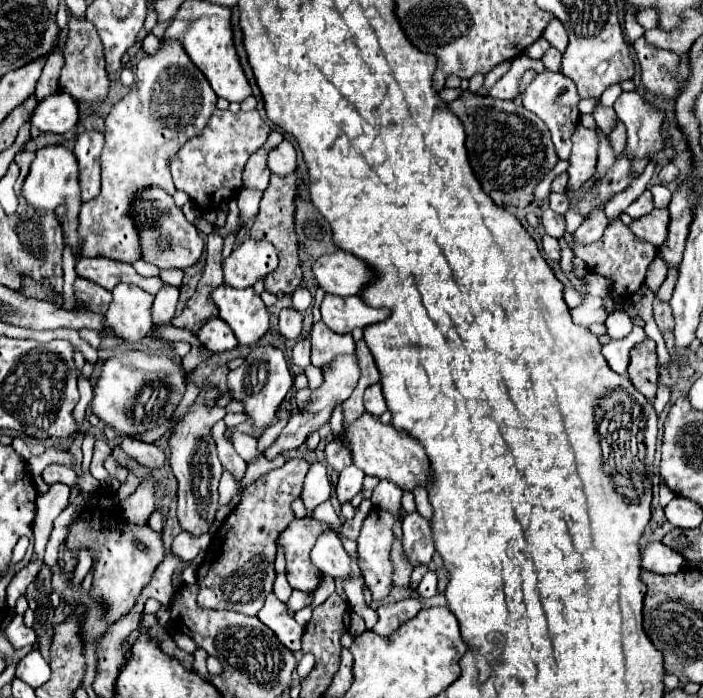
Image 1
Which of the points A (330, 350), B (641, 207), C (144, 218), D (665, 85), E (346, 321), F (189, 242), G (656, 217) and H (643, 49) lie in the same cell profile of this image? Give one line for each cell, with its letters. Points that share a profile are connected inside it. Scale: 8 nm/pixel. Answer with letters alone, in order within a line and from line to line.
A
B
C F
D H
E
G

